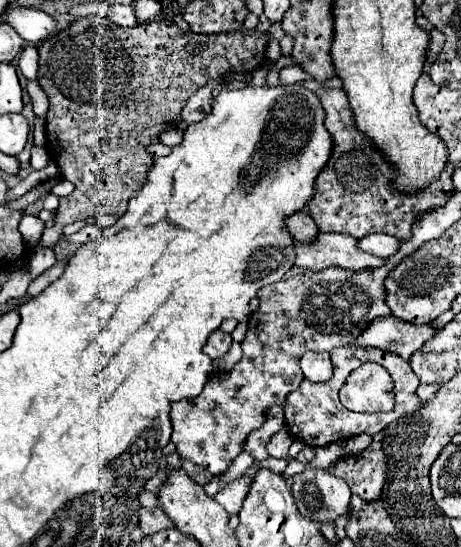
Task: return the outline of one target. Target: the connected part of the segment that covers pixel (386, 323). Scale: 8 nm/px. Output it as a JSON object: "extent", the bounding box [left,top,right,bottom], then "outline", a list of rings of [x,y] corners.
{"extent":[354,317,436,359],"outline":[[[376,317],[360,337],[356,337],[354,345],[360,347],[376,347],[388,353],[396,353],[402,359],[410,359],[426,341],[436,335],[436,329],[430,325],[412,325],[408,321],[400,321],[396,317]]]}

